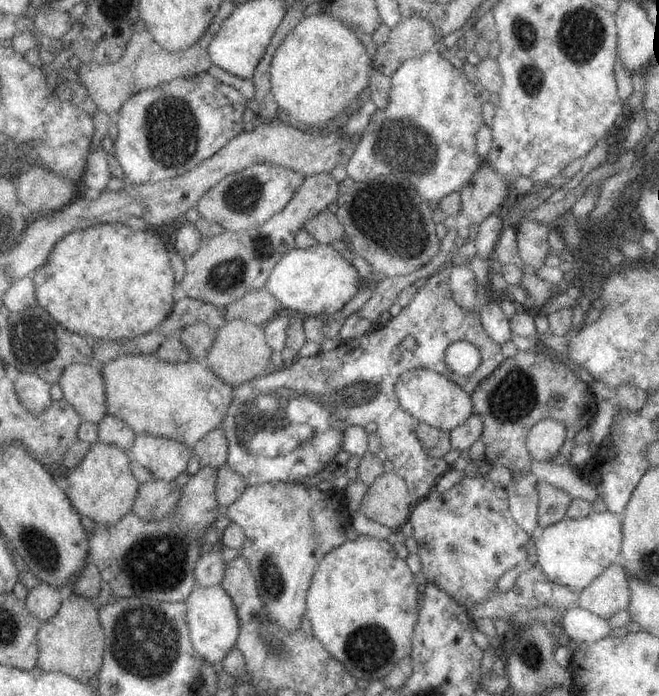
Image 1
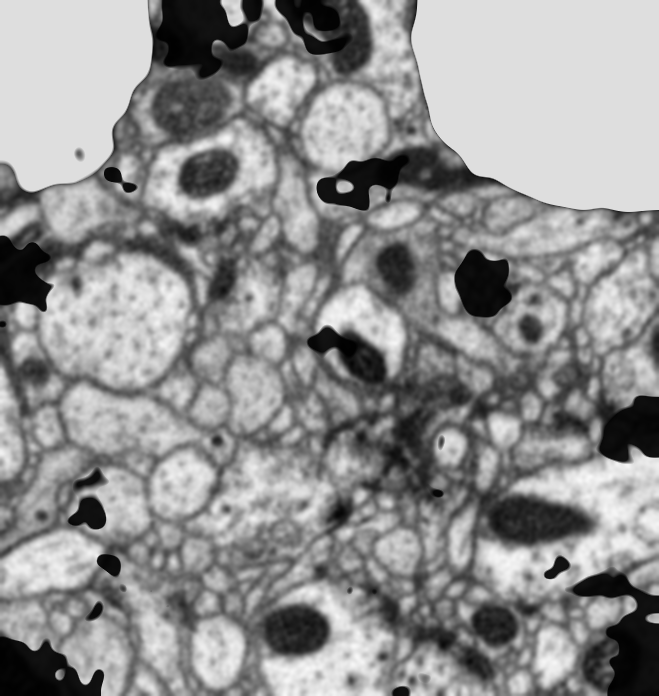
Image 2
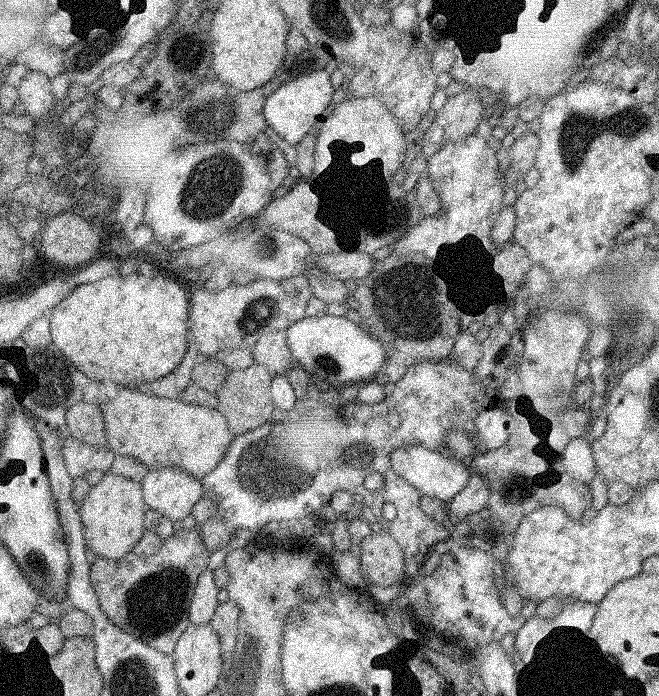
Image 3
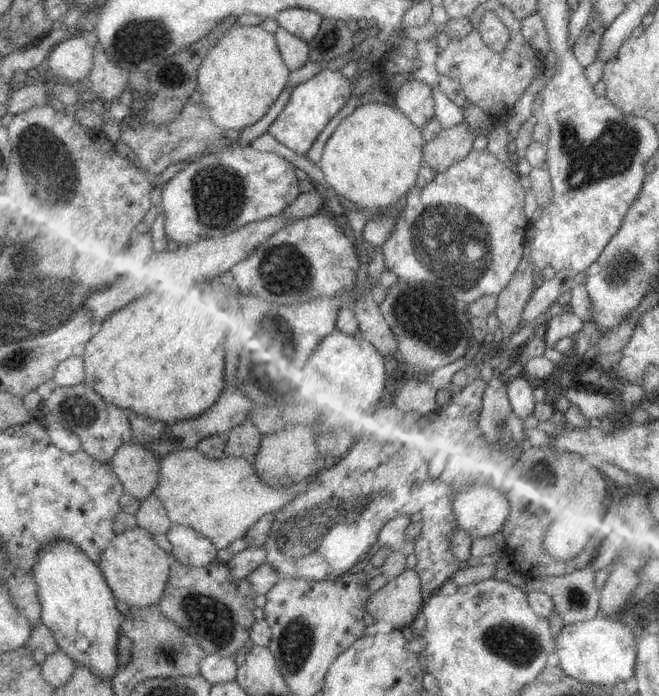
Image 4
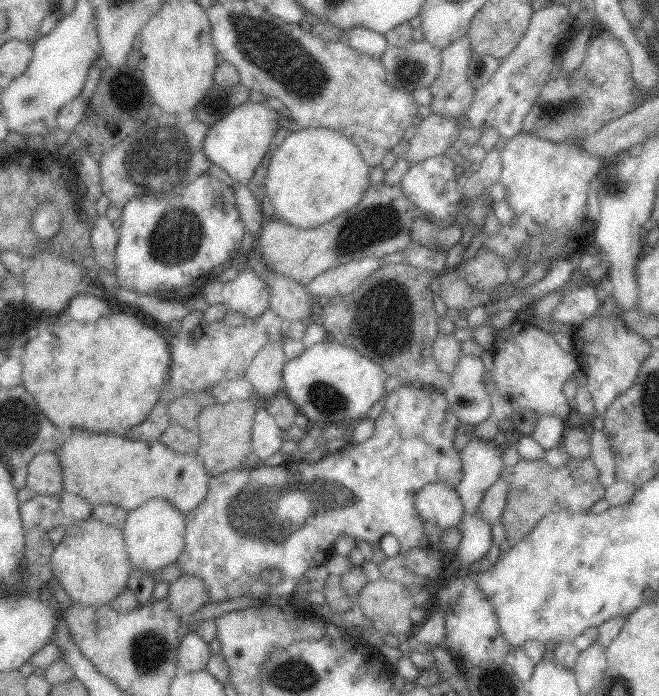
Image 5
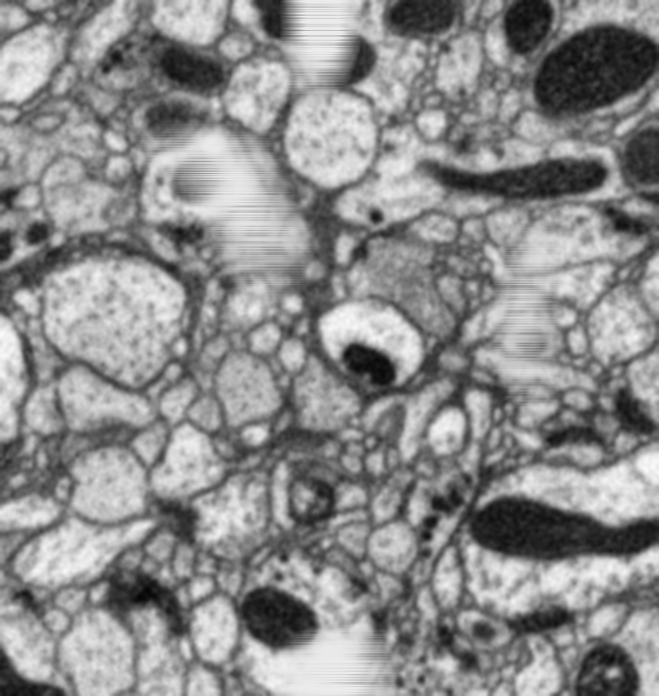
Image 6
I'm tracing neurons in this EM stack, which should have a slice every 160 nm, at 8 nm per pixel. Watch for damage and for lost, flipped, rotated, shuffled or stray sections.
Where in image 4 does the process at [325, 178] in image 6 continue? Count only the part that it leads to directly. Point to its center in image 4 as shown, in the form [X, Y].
[373, 156]

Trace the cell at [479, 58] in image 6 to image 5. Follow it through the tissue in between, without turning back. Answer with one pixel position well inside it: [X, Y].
[435, 135]

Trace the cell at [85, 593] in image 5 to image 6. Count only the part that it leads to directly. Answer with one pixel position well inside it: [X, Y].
[110, 486]

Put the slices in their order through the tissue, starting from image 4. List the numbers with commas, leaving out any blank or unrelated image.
4, 1, 3, 5, 2, 6

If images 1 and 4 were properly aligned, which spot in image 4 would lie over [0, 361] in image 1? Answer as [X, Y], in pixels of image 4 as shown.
[37, 424]

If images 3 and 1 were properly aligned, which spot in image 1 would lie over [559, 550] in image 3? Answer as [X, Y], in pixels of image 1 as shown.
[570, 459]

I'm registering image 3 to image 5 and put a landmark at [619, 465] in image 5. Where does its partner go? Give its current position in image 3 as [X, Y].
[613, 457]

